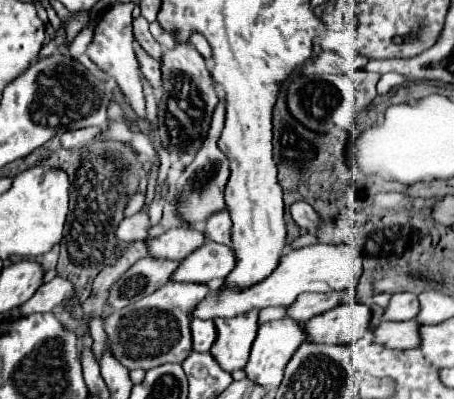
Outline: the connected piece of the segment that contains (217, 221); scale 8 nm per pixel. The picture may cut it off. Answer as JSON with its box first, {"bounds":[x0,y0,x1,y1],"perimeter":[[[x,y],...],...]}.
{"bounds":[203,211,231,245],"perimeter":[[[227,211],[215,213],[213,217],[209,217],[209,221],[205,221],[205,229],[203,235],[209,241],[221,243],[221,245],[231,245],[231,219]]]}

